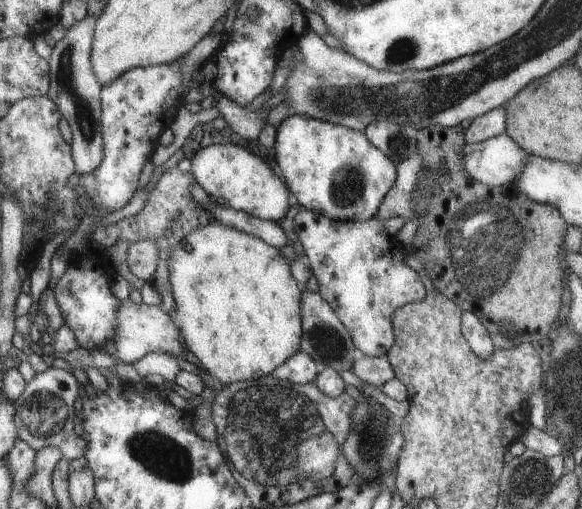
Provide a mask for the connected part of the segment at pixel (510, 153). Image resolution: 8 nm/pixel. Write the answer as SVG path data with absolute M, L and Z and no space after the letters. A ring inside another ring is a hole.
M502 131L475 144L464 144L460 164L462 164L462 170L478 182L484 183L488 187L499 187L512 184L524 166L527 154L505 131Z

